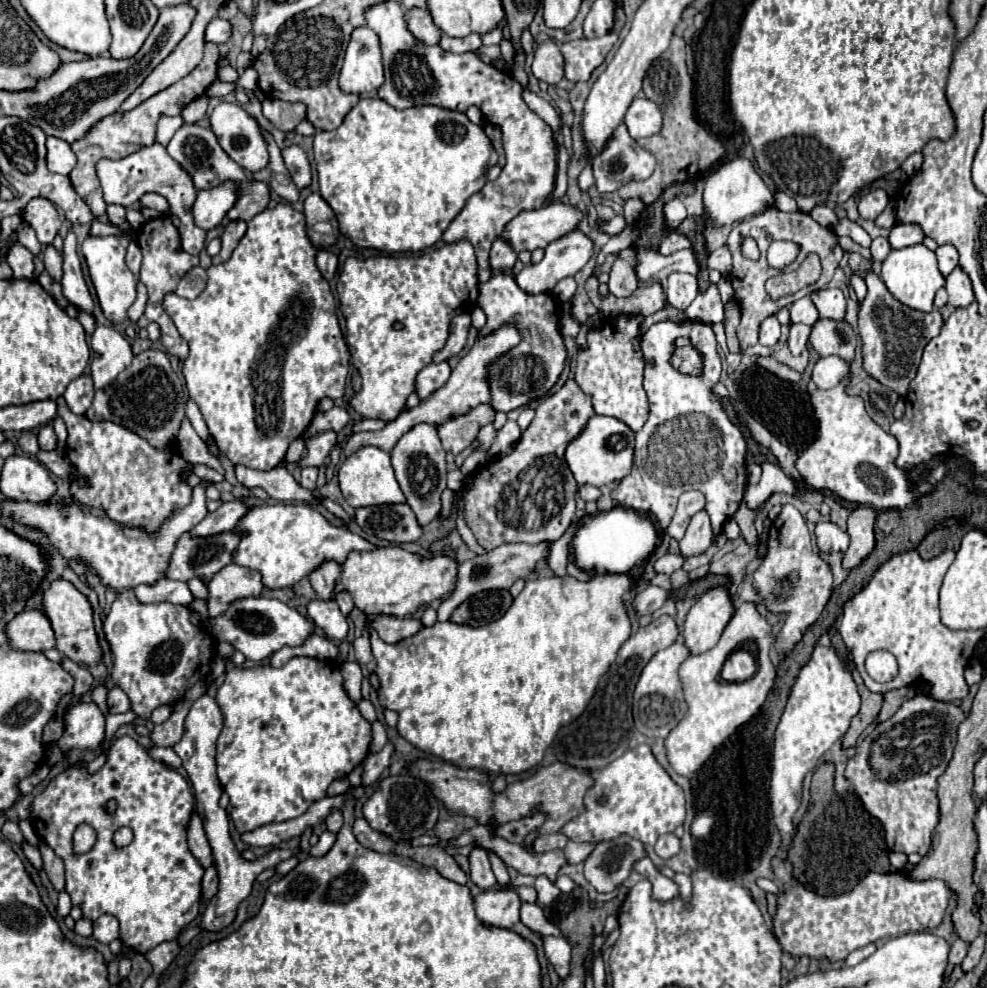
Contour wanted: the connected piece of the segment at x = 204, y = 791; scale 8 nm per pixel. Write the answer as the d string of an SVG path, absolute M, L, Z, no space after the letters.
M201 695L189 709L189 715L185 719L183 739L173 747L175 753L183 759L183 767L185 767L185 771L193 783L195 799L197 799L197 813L203 819L205 833L207 833L207 839L209 839L209 845L213 851L215 869L219 875L219 893L209 901L209 905L203 913L203 921L201 921L201 927L209 929L209 931L219 931L235 919L237 905L251 893L251 885L261 871L275 867L293 855L289 849L273 849L257 861L245 861L239 855L239 851L235 849L235 843L229 837L227 813L225 813L225 809L219 807L219 797L221 797L223 789L221 789L217 773L215 773L215 741L217 741L221 729L223 729L223 715L219 713L219 705L215 705L213 697Z

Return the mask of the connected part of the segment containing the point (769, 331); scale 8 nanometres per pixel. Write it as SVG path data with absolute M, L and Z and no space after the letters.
M767 317L767 321L761 323L761 333L759 333L759 343L773 347L781 337L781 325L777 317Z

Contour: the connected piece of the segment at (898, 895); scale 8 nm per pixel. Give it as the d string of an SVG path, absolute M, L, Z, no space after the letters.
M787 861L775 863L773 871L775 871L775 877L779 879L779 883L783 885L783 893L777 897L779 909L777 909L777 915L773 917L773 925L775 925L773 933L779 939L783 951L787 951L795 957L809 955L809 957L827 957L831 961L839 961L839 959L845 959L851 951L865 947L867 943L875 943L877 939L897 937L897 935L909 933L909 931L935 929L941 923L943 913L947 909L947 901L953 895L947 889L947 885L937 879L911 881L901 873L889 873L889 875L871 873L863 881L859 881L851 893L843 893L839 897L819 897L815 893L807 893L807 889L803 889L803 885L795 885L795 881L791 881L791 869L787 869Z

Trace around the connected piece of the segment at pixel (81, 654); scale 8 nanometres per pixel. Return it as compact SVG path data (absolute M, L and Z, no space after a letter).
M63 579L51 581L49 587L43 591L43 599L41 599L39 609L47 615L51 627L55 631L55 639L57 639L55 649L59 653L63 653L71 661L83 663L83 665L97 665L101 661L101 647L99 647L97 635L93 629L91 605L69 581L63 581Z

